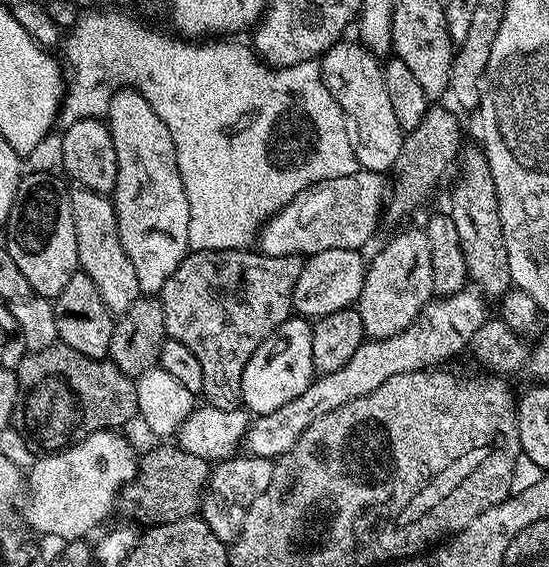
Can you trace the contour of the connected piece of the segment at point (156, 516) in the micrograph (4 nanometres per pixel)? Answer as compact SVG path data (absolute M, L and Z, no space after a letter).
M159 443L156 449L139 457L139 469L135 477L124 485L117 498L117 509L132 522L144 521L144 526L177 523L186 517L196 516L201 509L201 498L212 466L197 455L179 448L175 443Z

